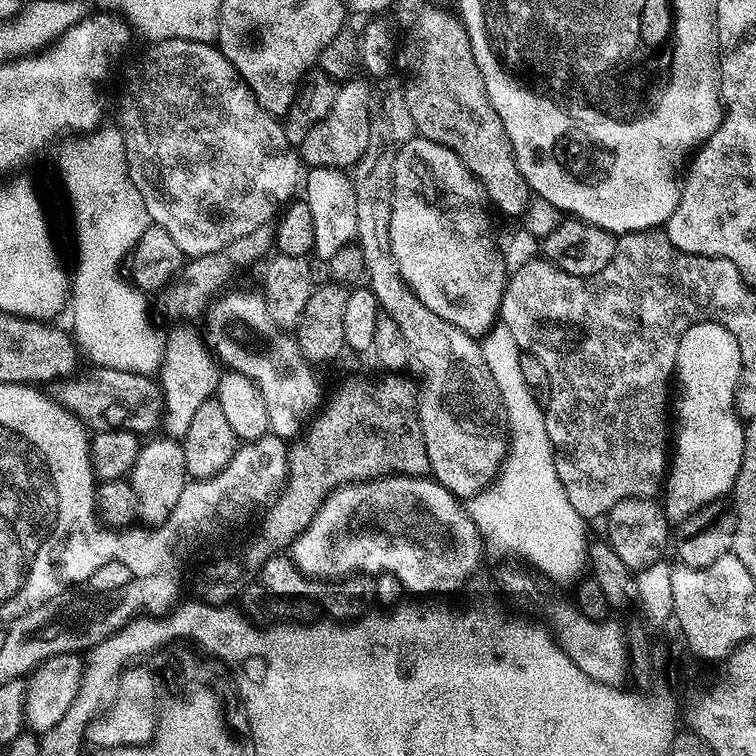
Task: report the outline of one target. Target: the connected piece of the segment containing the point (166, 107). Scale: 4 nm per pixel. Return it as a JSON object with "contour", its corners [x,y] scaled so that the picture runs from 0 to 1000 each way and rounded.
{"contour":[[[225,50],[205,54],[197,63],[201,65],[188,70],[181,77],[180,86],[171,93],[169,102],[164,106],[165,127],[159,132],[156,168],[167,193],[169,229],[188,262],[197,292],[209,298],[214,304],[220,304],[220,310],[225,310],[225,315],[230,315],[235,331],[241,331],[245,340],[258,341],[283,336],[288,331],[294,331],[294,325],[310,320],[310,315],[320,315],[320,310],[331,310],[331,304],[341,304],[341,299],[356,295],[361,290],[358,286],[364,287],[368,276],[388,263],[386,253],[390,249],[393,253],[399,238],[399,213],[393,197],[378,183],[374,163],[366,155],[358,153],[344,138],[331,114],[317,103],[315,93],[310,93],[310,87],[304,87],[304,82],[291,70],[291,65],[284,57]]]}

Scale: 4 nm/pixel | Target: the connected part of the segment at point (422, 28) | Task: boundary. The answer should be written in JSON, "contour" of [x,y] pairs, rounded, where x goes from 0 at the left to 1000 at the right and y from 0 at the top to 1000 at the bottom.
{"contour":[[[566,11],[549,17],[550,33],[540,42],[540,54],[534,58],[534,112],[532,120],[537,130],[537,140],[542,140],[542,156],[548,156],[548,167],[554,179],[562,180],[569,188],[579,188],[585,193],[590,193],[595,198],[601,198],[601,204],[606,204],[606,209],[616,220],[616,225],[622,225],[622,230],[630,239],[640,247],[640,257],[646,261],[649,274],[656,275],[661,280],[668,280],[672,286],[692,287],[694,276],[698,275],[701,263],[701,250],[696,235],[685,225],[683,218],[683,205],[677,197],[675,183],[669,177],[669,167],[664,167],[664,156],[659,156],[659,151],[653,146],[653,140],[648,135],[648,130],[643,124],[643,114],[638,108],[638,98],[632,93],[632,82],[627,82],[627,66],[622,61],[622,50],[619,42],[614,37],[614,28],[608,25],[602,15],[591,16],[587,11]]]}

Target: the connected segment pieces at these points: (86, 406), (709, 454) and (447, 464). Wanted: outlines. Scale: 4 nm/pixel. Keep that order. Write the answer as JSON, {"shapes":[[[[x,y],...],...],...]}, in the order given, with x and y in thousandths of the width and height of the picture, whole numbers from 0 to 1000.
{"shapes":[[[[131,484],[120,489],[122,497],[97,495],[73,504],[67,515],[70,519],[66,519],[67,528],[101,550],[123,573],[167,569],[192,574],[190,571],[208,570],[217,548],[217,525],[205,501]]],[[[938,423],[913,430],[897,452],[892,503],[896,509],[899,507],[899,520],[892,524],[893,533],[894,529],[899,533],[899,562],[894,566],[894,587],[892,582],[886,618],[876,640],[876,671],[885,689],[898,690],[929,669],[958,659],[952,656],[962,657],[974,640],[976,622],[981,616],[985,562],[972,548],[974,512],[979,504],[979,464],[971,442],[966,442],[960,431]]],[[[507,156],[493,157],[484,198],[479,198],[479,209],[474,209],[474,214],[463,224],[468,246],[468,267],[474,267],[474,304],[470,321],[479,331],[479,341],[484,341],[485,380],[491,381],[495,394],[500,394],[504,414],[521,421],[521,427],[532,435],[532,443],[537,446],[540,467],[542,467],[540,487],[546,499],[556,497],[550,546],[558,563],[558,579],[563,585],[563,601],[569,606],[566,622],[570,634],[604,659],[623,659],[631,656],[639,646],[644,646],[655,635],[671,602],[672,569],[667,537],[661,532],[659,511],[643,484],[639,459],[626,446],[606,437],[606,431],[590,426],[590,421],[579,421],[574,410],[563,410],[563,405],[558,405],[556,396],[540,381],[538,373],[532,368],[521,347],[521,336],[516,325],[516,278],[519,276],[519,226],[525,194],[524,184],[521,177],[516,177],[512,160]]]]}

